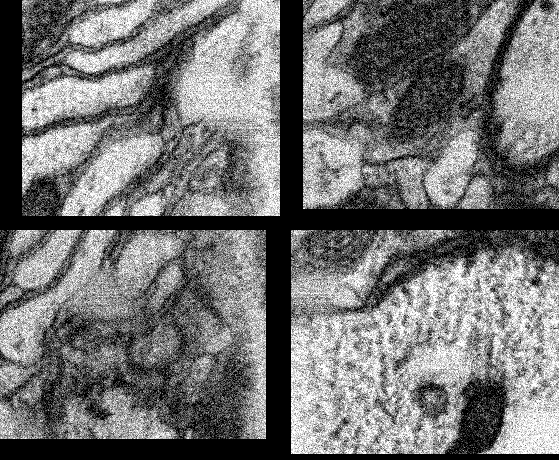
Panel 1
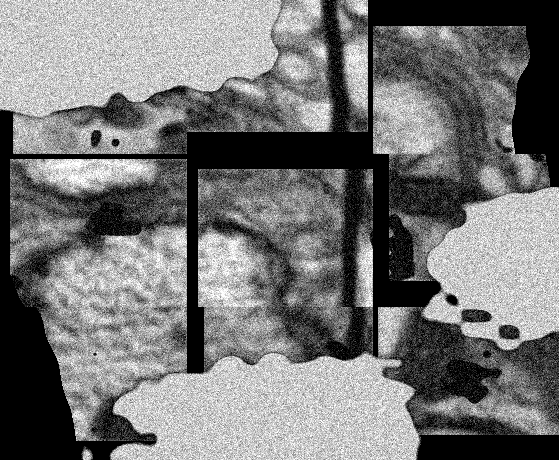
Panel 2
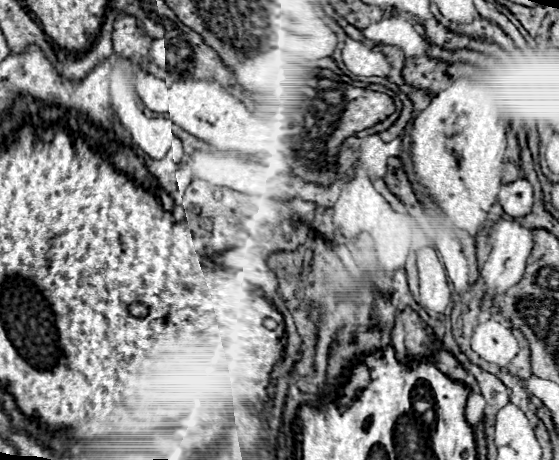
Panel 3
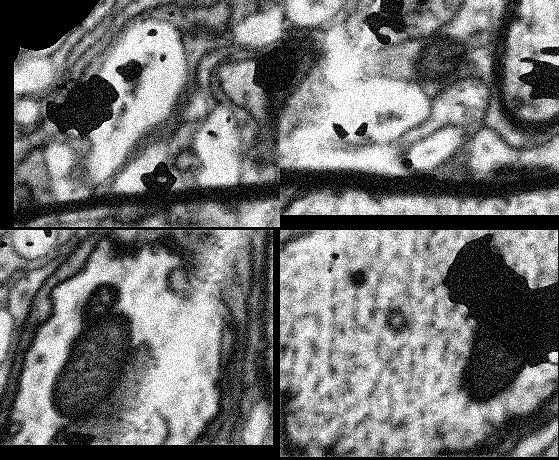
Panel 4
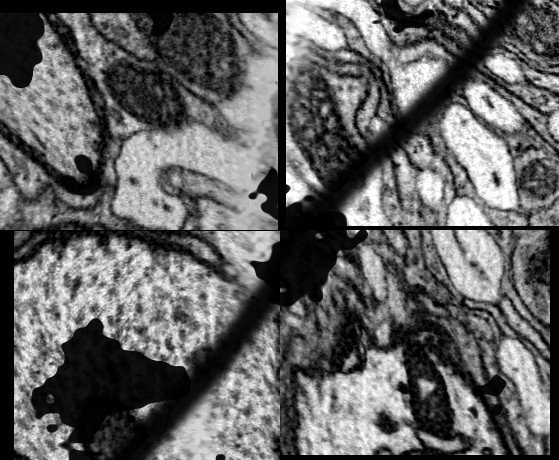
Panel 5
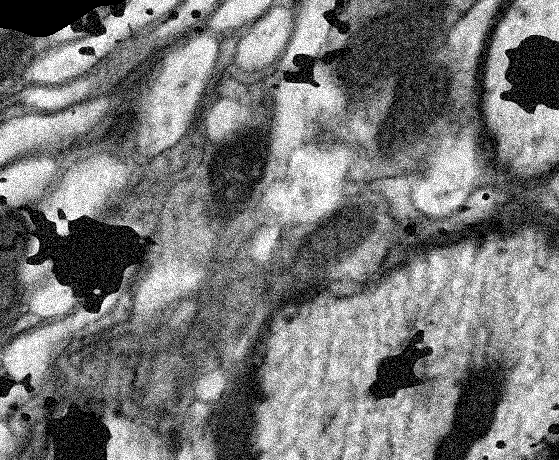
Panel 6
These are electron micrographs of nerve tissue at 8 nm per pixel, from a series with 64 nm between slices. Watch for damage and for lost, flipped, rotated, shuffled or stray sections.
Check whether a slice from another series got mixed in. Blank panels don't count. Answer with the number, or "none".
none

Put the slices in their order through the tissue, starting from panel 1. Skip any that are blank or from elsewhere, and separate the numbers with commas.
1, 6, 5, 2, 3, 4

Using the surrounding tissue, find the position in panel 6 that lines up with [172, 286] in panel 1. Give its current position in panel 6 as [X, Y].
[182, 328]

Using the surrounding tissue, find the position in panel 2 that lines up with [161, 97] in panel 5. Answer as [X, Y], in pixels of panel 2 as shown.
[425, 337]

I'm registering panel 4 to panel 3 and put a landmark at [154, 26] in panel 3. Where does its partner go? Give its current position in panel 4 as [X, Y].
[439, 91]

